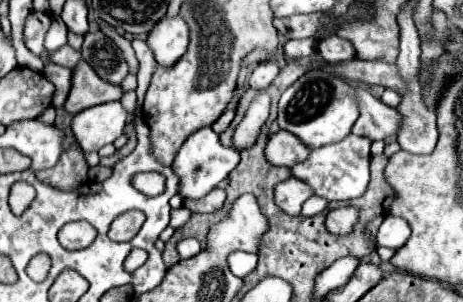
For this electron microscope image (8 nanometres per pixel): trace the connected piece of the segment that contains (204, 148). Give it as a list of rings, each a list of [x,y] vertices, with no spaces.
[[[204,127],[196,133],[192,133],[184,145],[180,147],[180,151],[176,153],[174,157],[174,163],[172,163],[172,169],[174,173],[178,173],[178,179],[180,179],[180,185],[178,185],[178,195],[182,199],[200,199],[204,197],[206,193],[210,193],[214,187],[218,187],[218,183],[222,179],[228,177],[228,173],[238,165],[240,161],[240,155],[236,149],[226,149],[218,135],[212,131],[212,127]]]

